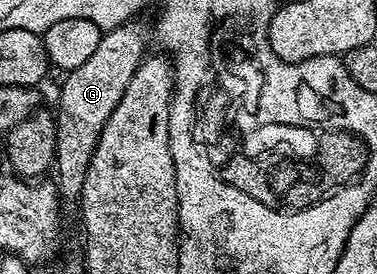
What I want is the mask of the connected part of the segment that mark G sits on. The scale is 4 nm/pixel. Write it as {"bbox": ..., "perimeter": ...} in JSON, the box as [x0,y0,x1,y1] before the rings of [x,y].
{"bbox":[55,21,146,200],"perimeter":[[[130,21],[104,32],[99,45],[95,45],[95,53],[91,53],[87,61],[76,64],[61,87],[61,112],[56,112],[55,115],[55,182],[62,200],[76,200],[80,196],[83,177],[87,177],[87,165],[91,165],[93,150],[103,133],[103,125],[107,125],[107,117],[115,113],[115,105],[119,105],[123,89],[127,89],[131,77],[135,77],[135,69],[139,69],[141,60],[146,58],[145,35],[136,27],[137,25],[136,22]]]}

